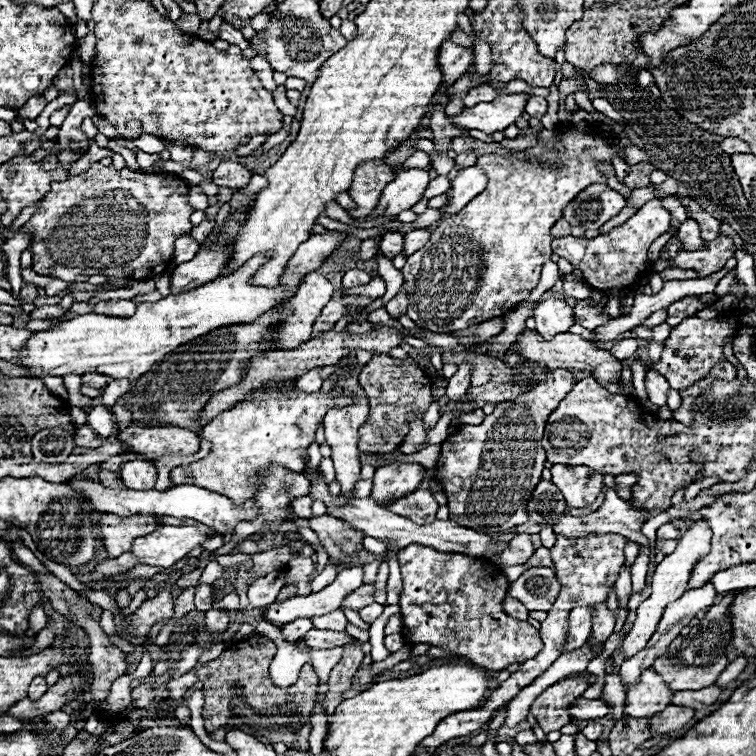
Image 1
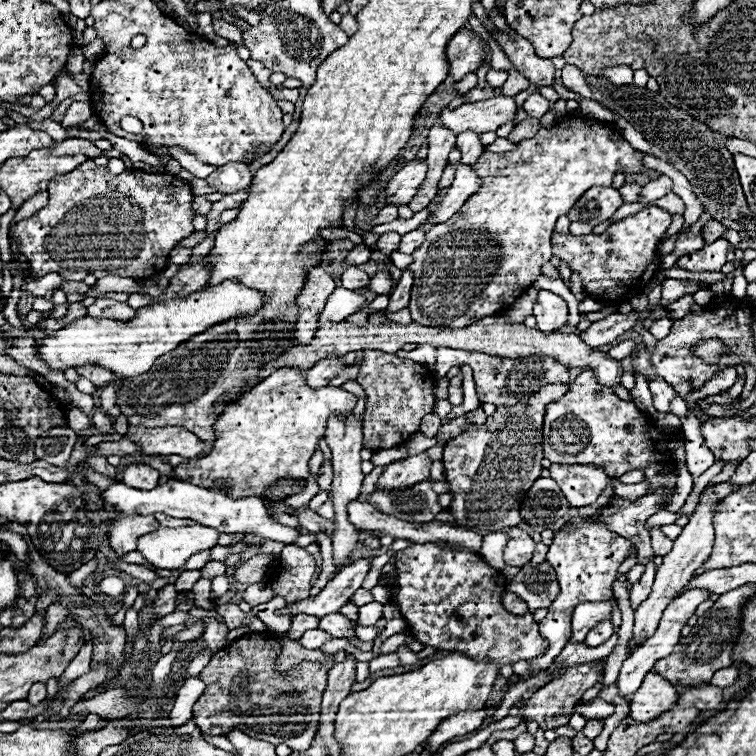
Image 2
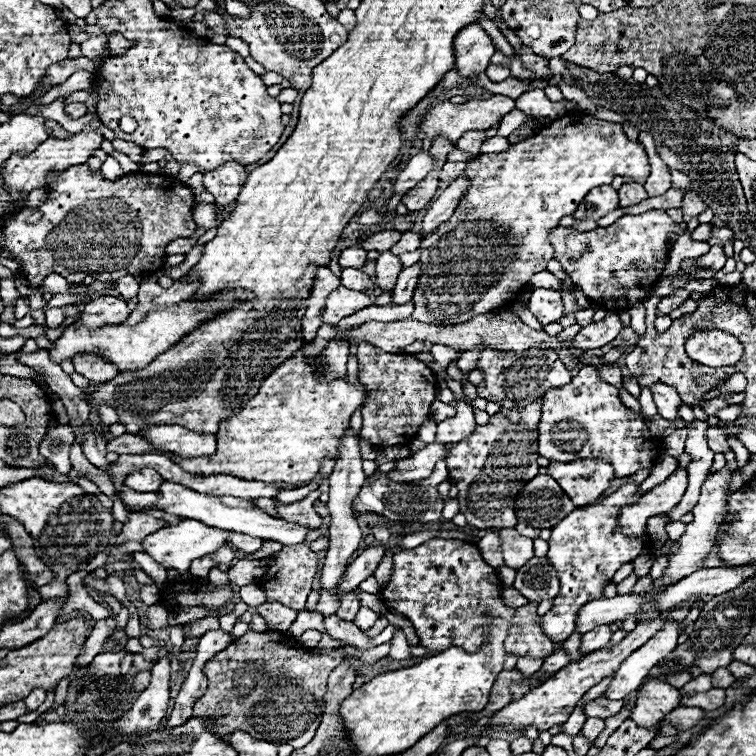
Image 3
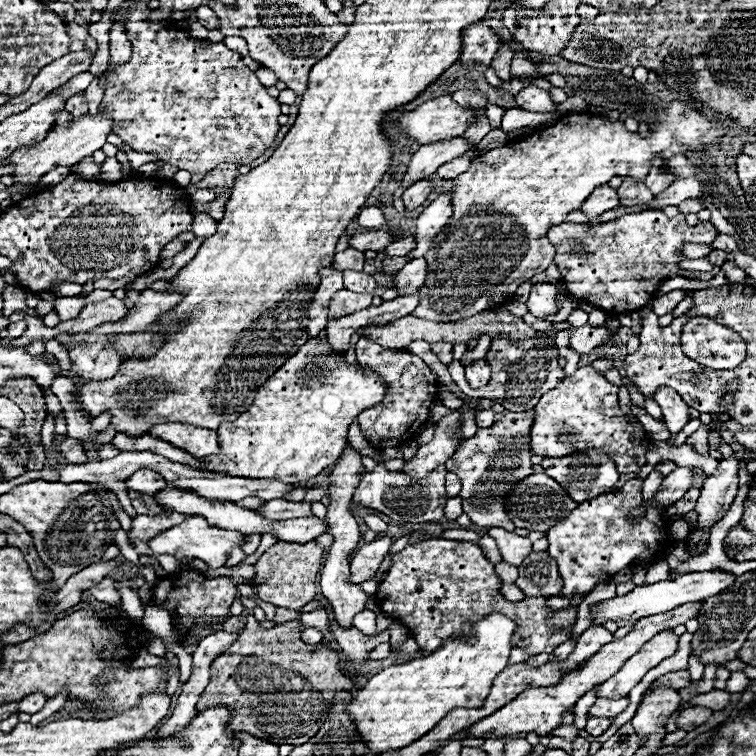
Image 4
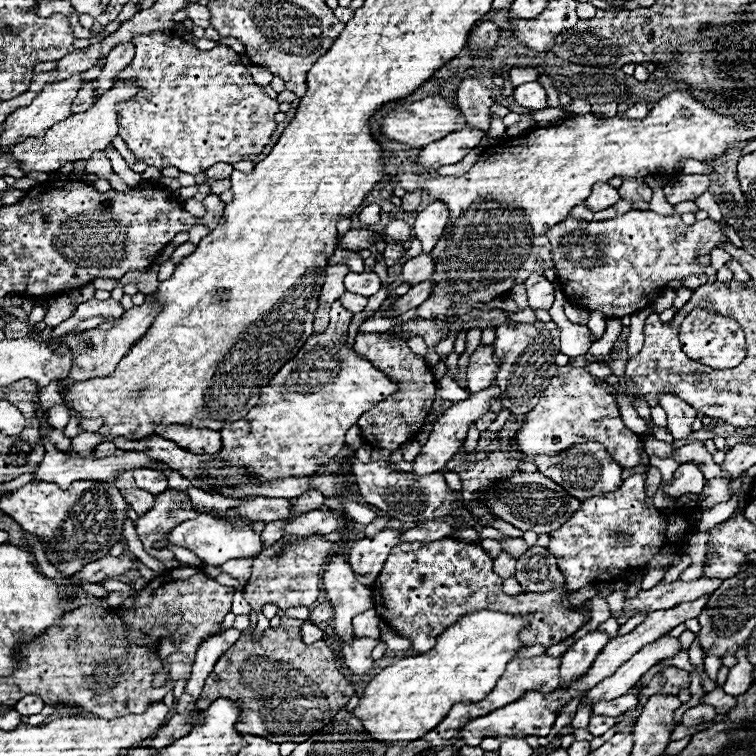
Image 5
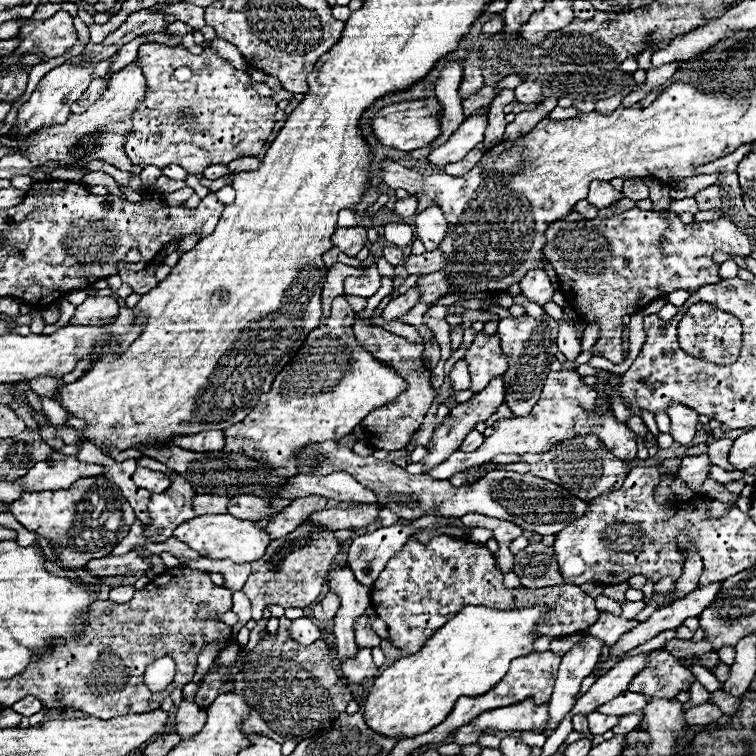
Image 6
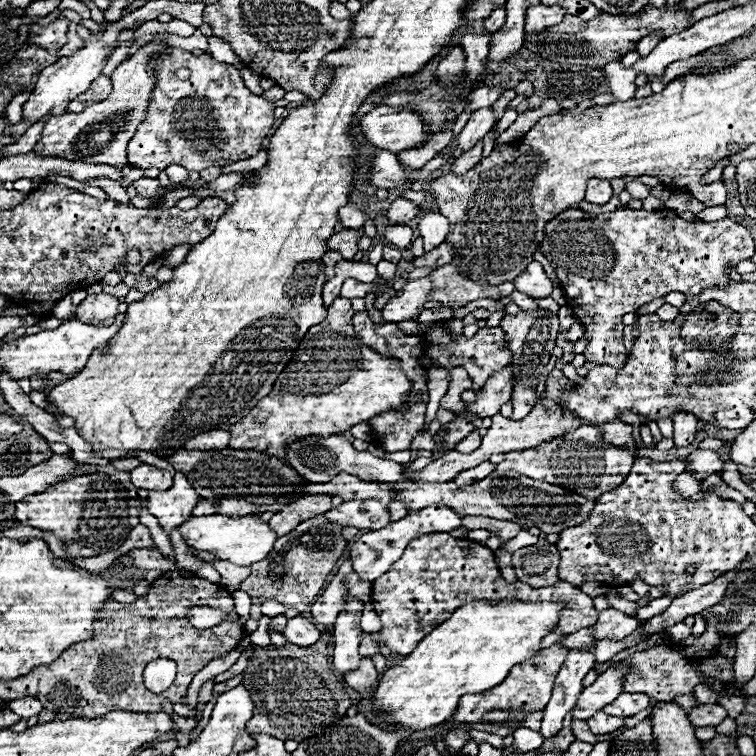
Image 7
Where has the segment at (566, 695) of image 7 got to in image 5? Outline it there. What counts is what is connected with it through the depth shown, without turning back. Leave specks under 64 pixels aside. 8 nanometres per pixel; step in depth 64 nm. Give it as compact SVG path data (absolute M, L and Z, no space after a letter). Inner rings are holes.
M588 632L580 640L576 640L566 654L562 656L560 664L560 690L570 688L576 680L580 680L590 666L594 664L600 650L606 646L608 636L604 632Z

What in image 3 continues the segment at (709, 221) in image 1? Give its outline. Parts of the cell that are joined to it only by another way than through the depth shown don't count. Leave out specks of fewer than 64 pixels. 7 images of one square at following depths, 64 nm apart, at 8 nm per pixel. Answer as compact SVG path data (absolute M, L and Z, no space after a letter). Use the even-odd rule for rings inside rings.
M712 228L712 236L710 236L710 240L708 240L708 244L710 246L726 246L726 244L732 244L732 236L734 236L734 232L730 230L730 228Z

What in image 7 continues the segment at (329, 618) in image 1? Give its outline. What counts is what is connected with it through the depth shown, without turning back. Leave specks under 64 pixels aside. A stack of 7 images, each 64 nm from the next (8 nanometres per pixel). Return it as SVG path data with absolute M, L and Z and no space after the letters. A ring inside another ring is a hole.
M362 658L358 670L346 674L344 680L346 680L348 688L352 688L354 692L358 692L366 700L370 700L374 696L376 684L378 684L378 672L376 672L376 668L374 668L374 664L372 664L370 658Z

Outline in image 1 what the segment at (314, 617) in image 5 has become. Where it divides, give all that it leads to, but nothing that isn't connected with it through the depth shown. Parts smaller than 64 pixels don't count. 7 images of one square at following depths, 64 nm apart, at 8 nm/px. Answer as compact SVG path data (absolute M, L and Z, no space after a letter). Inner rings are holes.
M296 618L294 622L290 622L290 624L286 624L284 628L282 628L282 634L284 634L284 638L288 640L288 642L296 642L296 640L300 640L300 638L304 638L304 634L308 632L308 630L312 630L314 626L312 626L312 620L310 618Z

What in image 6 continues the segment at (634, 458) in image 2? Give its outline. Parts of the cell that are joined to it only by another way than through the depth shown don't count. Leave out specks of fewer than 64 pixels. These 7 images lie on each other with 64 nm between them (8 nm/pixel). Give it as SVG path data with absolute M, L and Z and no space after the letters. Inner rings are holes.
M560 370L560 372L550 372L546 378L546 384L542 388L540 400L536 402L536 406L532 408L532 412L524 418L498 418L494 422L494 432L484 438L482 446L474 452L460 452L456 450L450 458L446 458L444 462L440 462L438 466L434 466L432 470L428 470L426 474L430 478L436 480L450 480L454 474L464 472L468 468L480 466L484 462L490 462L496 454L538 454L542 450L548 450L550 446L554 446L556 442L562 442L566 438L572 438L574 434L598 434L598 438L602 438L602 442L608 446L608 450L612 450L614 454L618 454L618 458L632 462L636 458L636 434L624 424L618 422L614 418L614 414L586 414L584 408L594 406L596 394L592 392L592 388L588 384L584 384L580 380L582 376L578 372L570 372L570 370Z

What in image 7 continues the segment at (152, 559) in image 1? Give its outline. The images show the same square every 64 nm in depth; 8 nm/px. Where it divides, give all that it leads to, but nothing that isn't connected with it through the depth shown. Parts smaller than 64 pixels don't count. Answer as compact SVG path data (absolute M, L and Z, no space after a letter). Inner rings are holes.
M198 516L190 518L180 526L180 532L188 546L196 550L212 552L218 560L228 560L238 566L252 566L254 562L262 562L274 548L278 534L270 528L268 522L262 522L260 516Z

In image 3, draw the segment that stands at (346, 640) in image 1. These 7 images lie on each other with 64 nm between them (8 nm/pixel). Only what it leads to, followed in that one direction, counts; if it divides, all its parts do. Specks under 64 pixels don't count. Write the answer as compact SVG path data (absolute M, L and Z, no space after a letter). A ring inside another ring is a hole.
M306 630L298 640L300 640L302 646L306 646L306 648L316 648L318 642L320 642L320 638L322 638L322 634L320 634L318 630Z

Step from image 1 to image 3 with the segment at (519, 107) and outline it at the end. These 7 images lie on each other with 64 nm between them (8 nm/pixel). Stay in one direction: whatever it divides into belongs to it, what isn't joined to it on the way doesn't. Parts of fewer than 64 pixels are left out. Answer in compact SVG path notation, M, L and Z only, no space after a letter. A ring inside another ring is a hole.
M496 94L496 96L488 98L488 100L470 100L466 104L452 104L450 100L442 100L442 102L434 104L432 108L428 108L424 116L420 116L418 130L422 132L422 150L429 150L436 136L450 138L450 142L454 144L468 130L488 130L496 122L500 122L504 114L514 110L514 106L516 104L514 104L512 98L500 96L500 94Z

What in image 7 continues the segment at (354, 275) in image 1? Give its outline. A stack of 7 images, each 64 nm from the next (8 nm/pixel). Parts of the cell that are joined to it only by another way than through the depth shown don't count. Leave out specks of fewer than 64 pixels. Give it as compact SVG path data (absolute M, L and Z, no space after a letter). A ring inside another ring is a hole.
M346 280L342 290L340 290L340 298L364 298L372 288L376 286L376 282L370 282L370 284L364 284L364 282L358 282L358 280Z

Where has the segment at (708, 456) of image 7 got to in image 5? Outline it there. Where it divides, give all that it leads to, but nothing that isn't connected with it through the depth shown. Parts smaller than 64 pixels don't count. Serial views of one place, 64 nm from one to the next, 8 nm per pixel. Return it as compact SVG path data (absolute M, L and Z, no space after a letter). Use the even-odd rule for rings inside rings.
M684 462L684 464L680 464L680 468L674 472L672 484L666 486L666 494L676 496L676 498L682 496L682 494L688 494L688 492L700 494L704 484L706 484L706 480L704 480L702 470L698 468L698 464Z

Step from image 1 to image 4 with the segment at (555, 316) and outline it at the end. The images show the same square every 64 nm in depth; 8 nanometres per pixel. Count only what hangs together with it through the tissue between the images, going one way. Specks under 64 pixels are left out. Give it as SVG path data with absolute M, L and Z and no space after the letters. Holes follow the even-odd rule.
M532 284L532 292L530 292L530 300L526 302L528 310L542 318L542 316L550 316L556 314L556 286L554 284Z

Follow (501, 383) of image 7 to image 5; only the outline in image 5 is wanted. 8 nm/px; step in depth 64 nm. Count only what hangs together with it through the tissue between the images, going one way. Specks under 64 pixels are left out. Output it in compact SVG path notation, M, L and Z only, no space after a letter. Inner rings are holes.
M488 386L486 390L480 390L478 394L472 394L468 400L456 402L452 408L448 408L442 418L438 418L438 422L434 424L434 430L430 432L430 438L426 440L426 444L420 450L420 456L412 462L414 464L414 472L416 474L430 474L430 472L438 472L462 446L464 436L468 432L468 428L478 422L482 416L486 416L490 412L490 404L500 400L500 388L498 386Z

